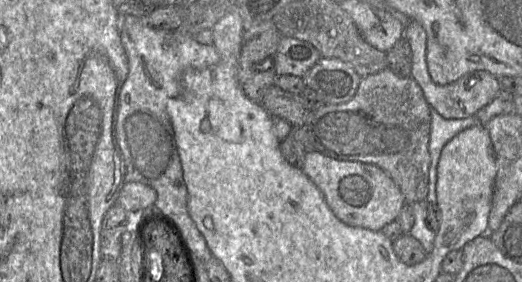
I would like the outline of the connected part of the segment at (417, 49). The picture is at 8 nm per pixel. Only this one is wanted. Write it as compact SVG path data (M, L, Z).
M411 20L404 28L404 38L409 42L412 52L413 78L423 91L427 103L445 119L463 119L476 116L477 112L490 103L500 91L500 81L487 71L474 71L447 84L436 84L429 72L426 61L426 31L420 23Z

